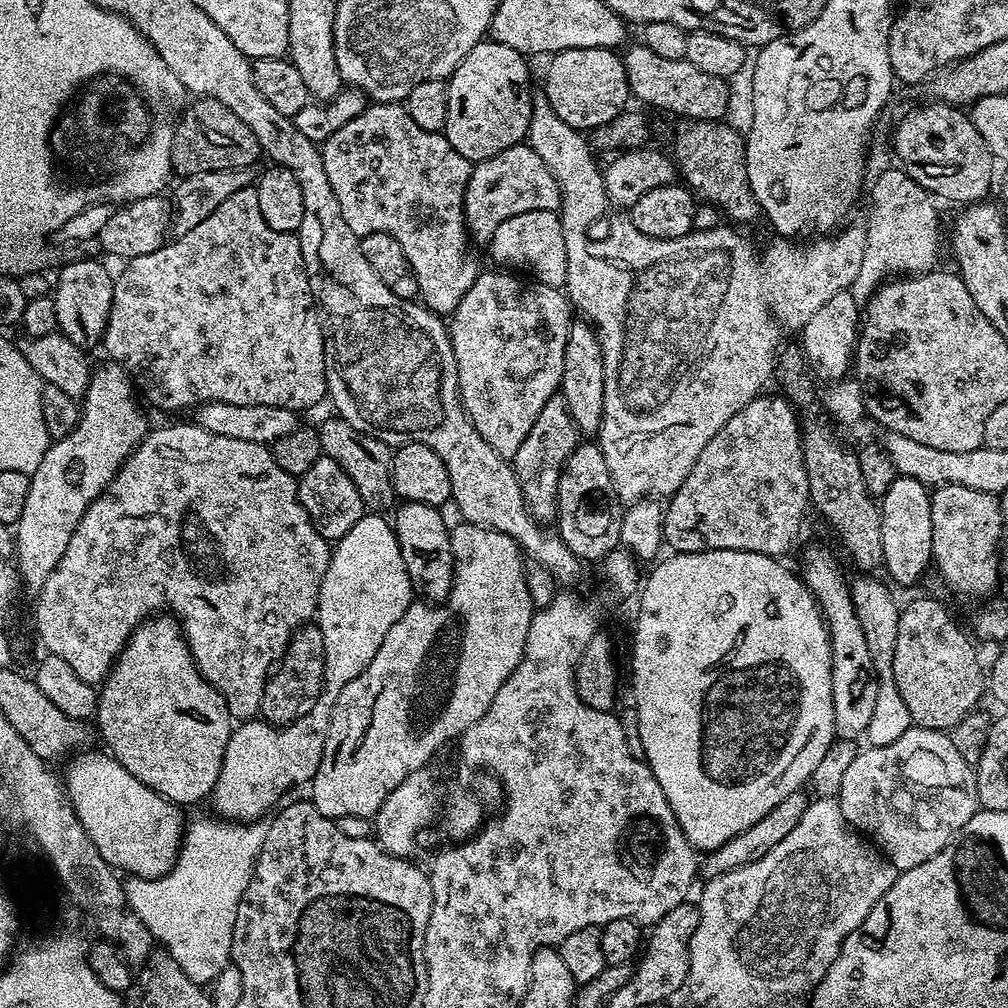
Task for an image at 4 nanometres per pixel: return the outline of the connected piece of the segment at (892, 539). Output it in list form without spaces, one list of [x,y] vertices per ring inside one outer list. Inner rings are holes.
[[[897,475],[896,480],[890,482],[890,490],[886,490],[886,494],[879,501],[884,555],[882,568],[883,571],[888,571],[887,579],[893,585],[901,584],[902,587],[908,588],[911,584],[918,583],[923,578],[924,571],[933,563],[931,501],[929,485],[901,475]]]

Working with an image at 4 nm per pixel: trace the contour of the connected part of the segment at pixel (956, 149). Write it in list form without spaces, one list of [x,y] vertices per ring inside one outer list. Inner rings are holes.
[[[943,102],[920,104],[912,108],[896,124],[892,132],[892,148],[899,167],[918,186],[941,201],[967,206],[983,201],[992,188],[994,157],[982,134],[974,126],[971,115],[963,107]]]

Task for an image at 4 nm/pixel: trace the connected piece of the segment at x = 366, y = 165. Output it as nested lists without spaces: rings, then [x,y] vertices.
[[[400,102],[369,103],[357,116],[350,118],[346,126],[326,137],[320,153],[322,166],[326,166],[326,178],[330,178],[330,187],[338,197],[338,207],[342,210],[342,218],[346,218],[346,226],[354,230],[357,238],[379,232],[395,238],[418,278],[419,299],[424,307],[441,318],[451,317],[466,290],[474,286],[482,271],[475,254],[464,249],[464,243],[470,240],[464,227],[464,194],[470,182],[473,161],[462,158],[443,134],[422,130]]]

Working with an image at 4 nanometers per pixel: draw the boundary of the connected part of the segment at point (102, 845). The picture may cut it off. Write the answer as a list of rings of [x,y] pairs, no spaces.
[[[77,751],[71,757],[73,760],[68,768],[68,780],[66,776],[66,793],[72,801],[72,810],[76,813],[78,822],[82,822],[86,834],[100,849],[100,857],[112,865],[113,869],[128,876],[153,880],[166,874],[176,864],[176,856],[180,852],[186,831],[186,819],[180,813],[183,812],[181,805],[170,802],[162,794],[138,782],[138,778],[134,778],[134,774],[130,774],[130,770],[126,770],[126,766],[119,764],[107,751],[88,751]]]

